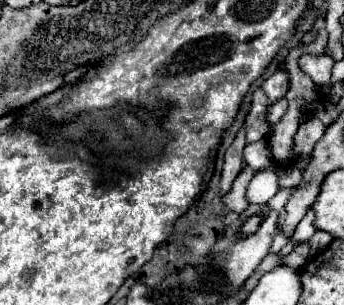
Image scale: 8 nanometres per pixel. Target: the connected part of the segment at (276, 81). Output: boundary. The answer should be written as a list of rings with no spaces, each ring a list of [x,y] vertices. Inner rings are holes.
[[[278,70],[274,76],[270,76],[264,84],[262,84],[262,90],[266,92],[266,98],[268,98],[268,108],[272,104],[276,104],[280,98],[286,96],[288,92],[288,76],[286,76],[286,70]]]

